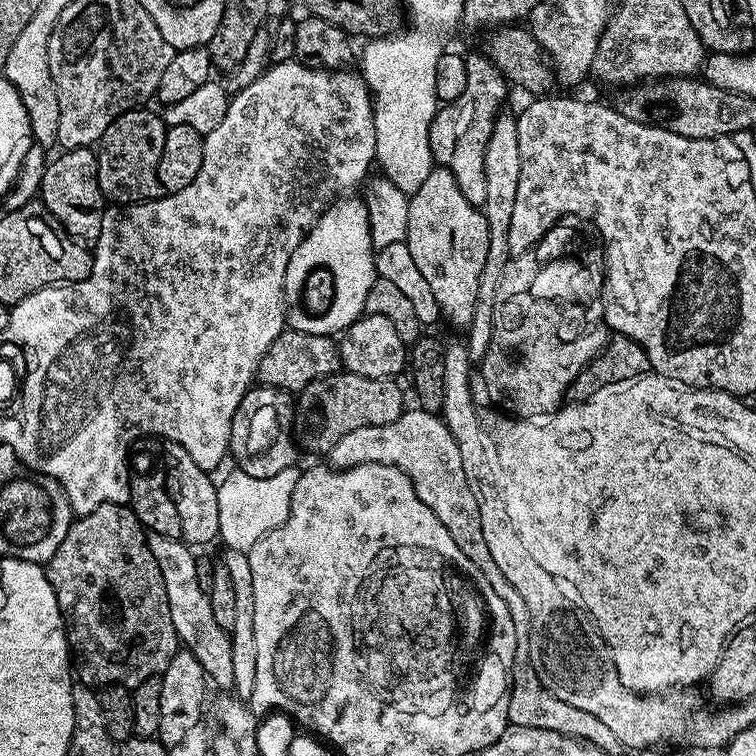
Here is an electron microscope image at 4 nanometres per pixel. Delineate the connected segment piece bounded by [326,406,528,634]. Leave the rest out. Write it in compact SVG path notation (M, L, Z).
M419 406L405 410L398 419L386 426L373 428L358 428L346 434L326 454L326 460L331 467L353 468L358 464L395 464L400 471L405 472L422 502L438 514L438 522L450 530L450 538L458 542L458 550L470 558L478 570L482 570L482 578L487 587L492 587L491 595L497 600L506 602L510 609L510 618L514 618L514 630L523 633L528 615L524 609L522 598L506 582L502 570L494 566L494 558L490 558L490 549L486 547L486 538L482 538L482 522L480 521L480 501L472 483L468 481L466 470L462 470L462 454L460 443L450 434L443 419L437 413L425 412Z

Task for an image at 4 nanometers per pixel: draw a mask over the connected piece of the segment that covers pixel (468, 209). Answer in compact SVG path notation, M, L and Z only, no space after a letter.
M439 166L433 167L408 204L407 250L429 283L445 321L465 327L476 309L478 283L489 250L489 226L483 211L466 200L454 174Z

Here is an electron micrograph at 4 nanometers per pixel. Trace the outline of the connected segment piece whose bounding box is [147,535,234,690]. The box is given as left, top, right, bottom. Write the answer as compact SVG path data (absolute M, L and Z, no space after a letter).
M149 535L147 542L150 554L154 554L154 562L158 562L158 570L162 570L162 582L166 586L166 598L170 606L170 618L174 622L177 641L187 651L192 652L194 658L198 658L198 662L202 662L202 670L205 677L215 687L217 684L218 687L222 688L220 690L231 689L234 682L234 662L230 655L232 637L218 626L218 622L214 622L214 610L210 610L208 593L205 588L198 586L198 570L196 569L196 556L193 549L181 539L175 540L174 538L166 538L165 536Z

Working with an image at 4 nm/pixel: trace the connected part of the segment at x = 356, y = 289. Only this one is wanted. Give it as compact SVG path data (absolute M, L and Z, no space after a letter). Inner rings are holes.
M343 196L326 209L320 216L320 221L315 224L311 232L304 237L304 241L294 250L290 262L286 266L286 278L284 279L284 299L288 305L286 308L286 324L293 332L305 332L306 334L318 334L319 336L335 337L337 334L349 328L353 322L365 315L366 294L370 294L370 286L378 279L376 275L376 254L371 240L370 222L367 218L365 201L355 196ZM315 268L325 268L332 275L332 301L325 312L307 312L302 305L296 304L300 300L300 291L308 280L308 275Z

